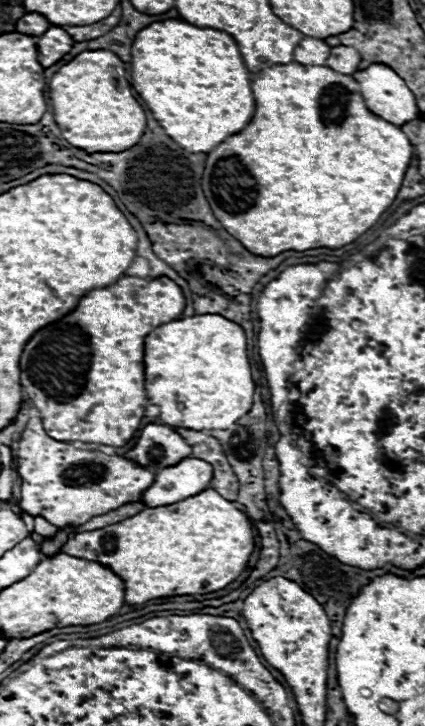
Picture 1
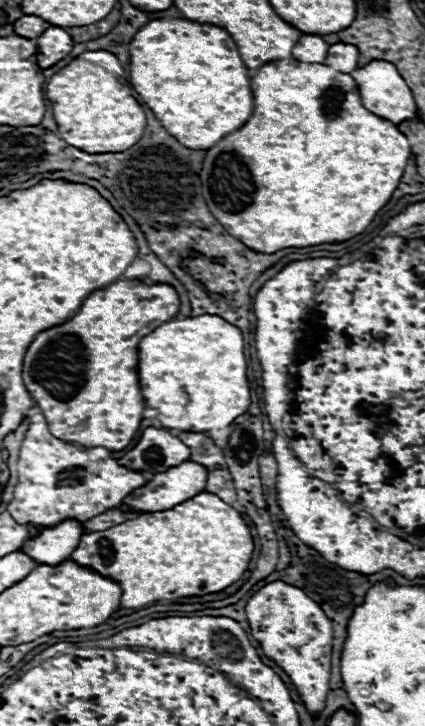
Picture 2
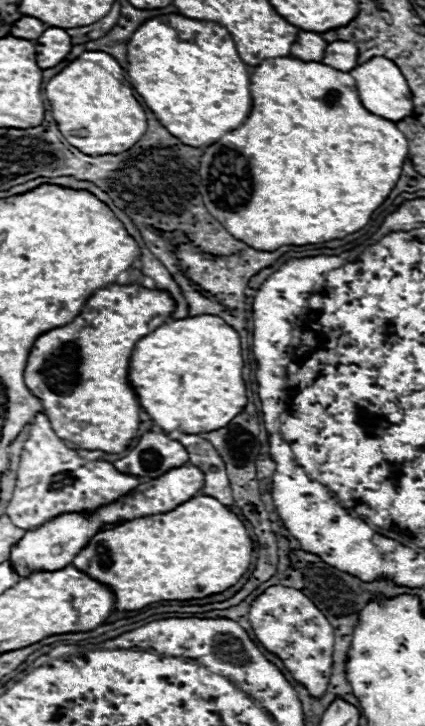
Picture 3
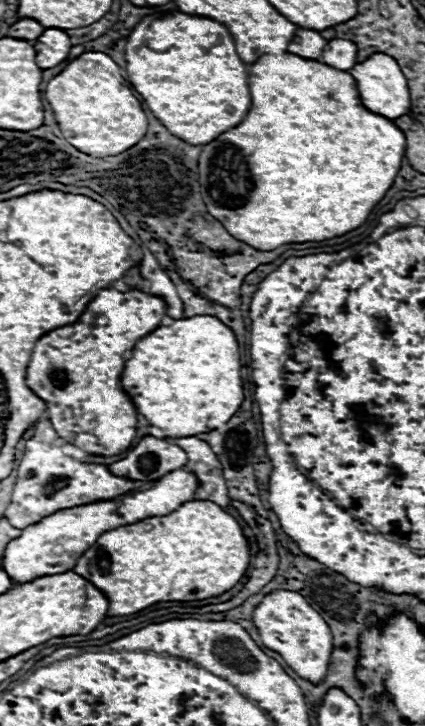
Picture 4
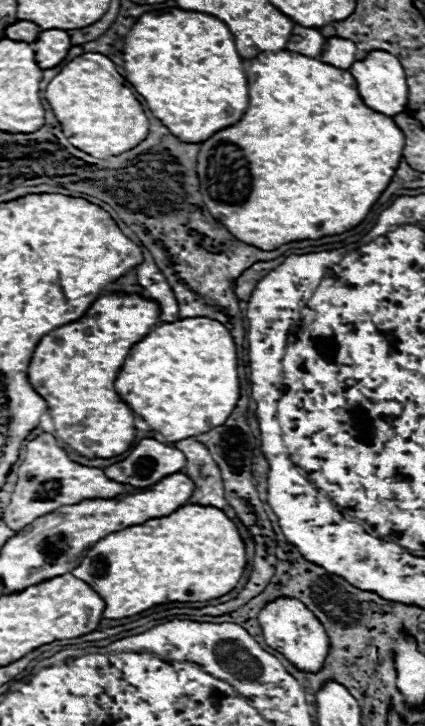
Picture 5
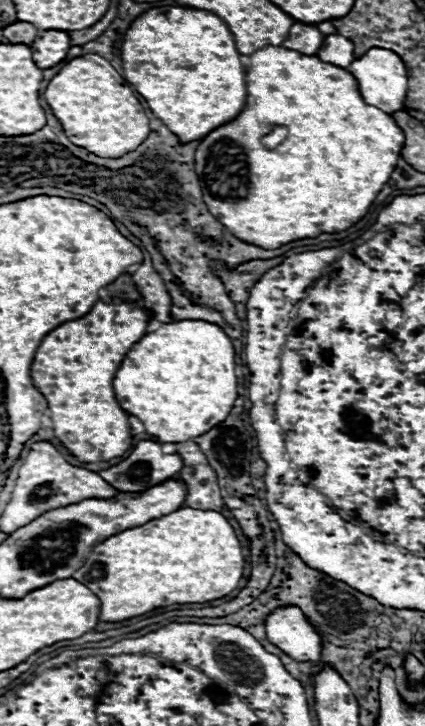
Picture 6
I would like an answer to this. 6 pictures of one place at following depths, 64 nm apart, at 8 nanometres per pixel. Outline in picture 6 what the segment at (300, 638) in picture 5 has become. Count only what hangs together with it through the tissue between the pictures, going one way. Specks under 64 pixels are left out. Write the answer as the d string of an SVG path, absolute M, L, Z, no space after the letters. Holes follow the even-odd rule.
M298 606L276 608L264 622L268 640L290 658L312 664L320 662L322 638Z

